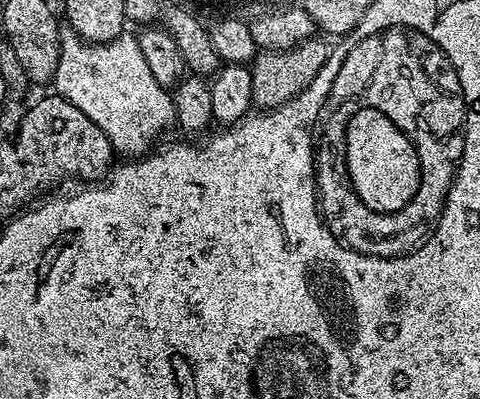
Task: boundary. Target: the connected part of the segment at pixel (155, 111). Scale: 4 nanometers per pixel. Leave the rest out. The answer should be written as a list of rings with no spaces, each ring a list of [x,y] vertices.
[[[70,29],[64,30],[60,36],[57,69],[55,70],[51,83],[52,86],[55,86],[53,89],[56,94],[62,96],[63,99],[68,100],[69,103],[76,106],[77,109],[80,109],[81,113],[85,113],[85,115],[89,117],[89,119],[93,121],[93,123],[97,125],[97,127],[100,128],[107,137],[109,137],[112,147],[118,154],[125,157],[139,157],[146,154],[155,145],[153,143],[160,137],[161,133],[165,132],[170,126],[173,127],[176,124],[175,103],[172,94],[168,91],[168,88],[161,86],[153,73],[150,72],[149,63],[145,60],[145,55],[141,52],[138,38],[135,38],[133,35],[129,35],[129,33],[124,33],[118,38],[111,39],[109,42],[105,43],[88,43],[86,40],[81,40],[74,31]]]

